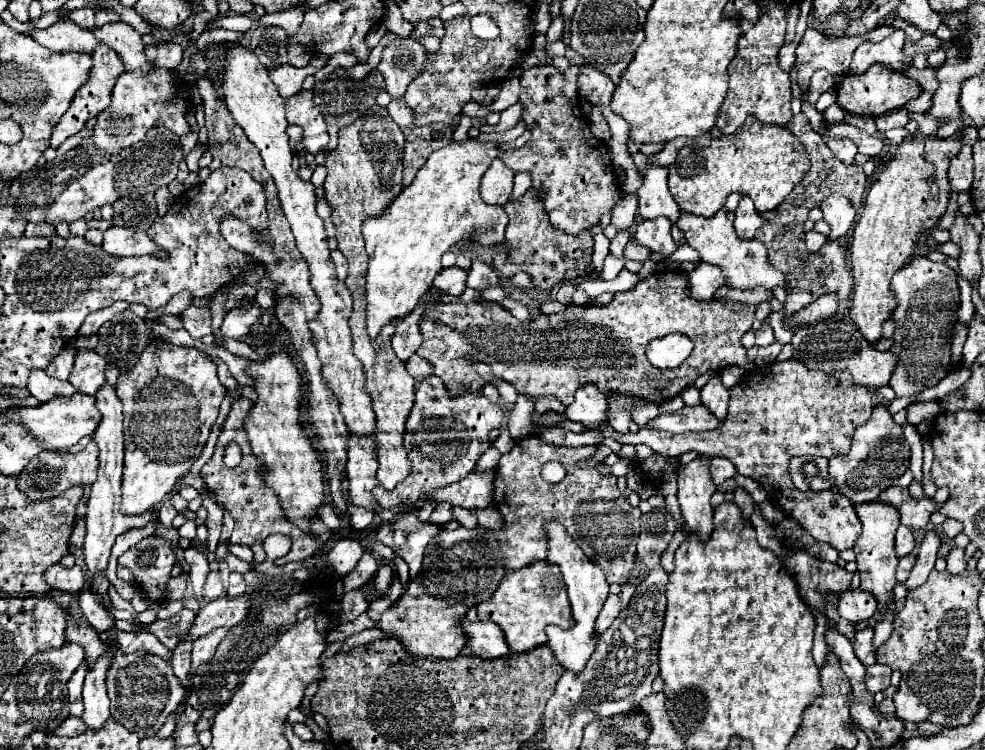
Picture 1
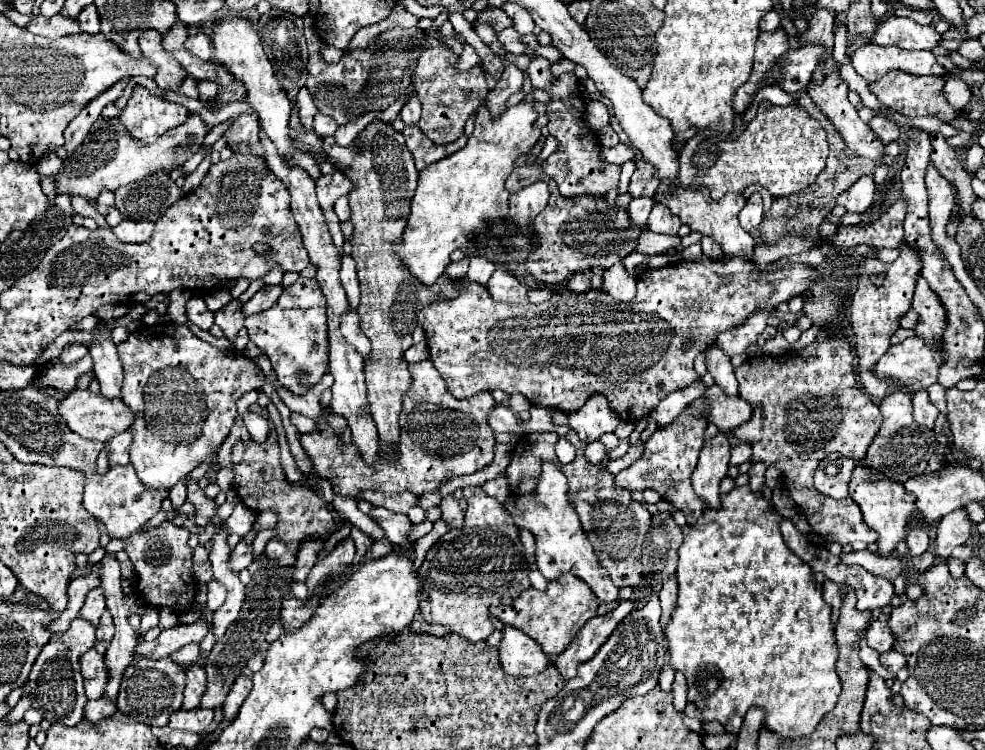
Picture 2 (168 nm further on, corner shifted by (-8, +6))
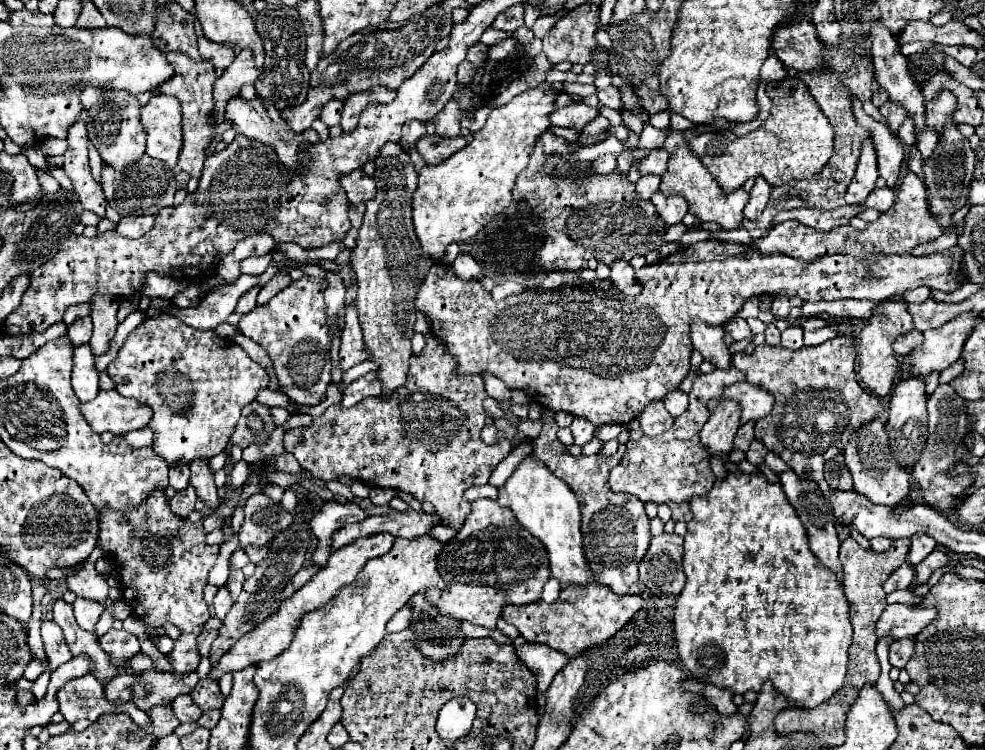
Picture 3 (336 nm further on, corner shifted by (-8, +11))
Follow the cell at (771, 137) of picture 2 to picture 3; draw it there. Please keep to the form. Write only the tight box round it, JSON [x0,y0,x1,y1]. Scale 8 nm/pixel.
[689,78,833,196]

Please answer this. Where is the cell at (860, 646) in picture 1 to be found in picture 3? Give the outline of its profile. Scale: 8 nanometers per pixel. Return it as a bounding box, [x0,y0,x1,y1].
[877,604,937,640]

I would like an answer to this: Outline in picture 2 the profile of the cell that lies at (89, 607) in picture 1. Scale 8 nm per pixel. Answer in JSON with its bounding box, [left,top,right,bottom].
[95,611,115,653]

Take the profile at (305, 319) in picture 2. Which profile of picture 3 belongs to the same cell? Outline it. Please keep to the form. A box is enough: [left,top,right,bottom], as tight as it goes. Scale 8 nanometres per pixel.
[239,276,331,406]

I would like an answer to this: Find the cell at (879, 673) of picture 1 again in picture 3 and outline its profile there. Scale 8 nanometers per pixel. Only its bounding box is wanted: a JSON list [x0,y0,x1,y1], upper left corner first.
[889,638,913,668]

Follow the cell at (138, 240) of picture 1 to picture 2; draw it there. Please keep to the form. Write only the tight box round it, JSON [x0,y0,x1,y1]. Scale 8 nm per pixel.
[113,221,155,243]

